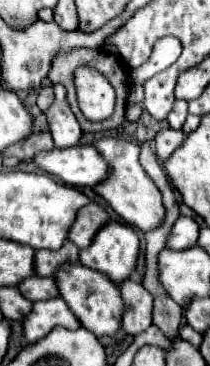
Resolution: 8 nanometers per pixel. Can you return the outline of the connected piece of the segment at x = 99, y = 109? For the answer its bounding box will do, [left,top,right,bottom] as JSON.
[75,65,115,121]

